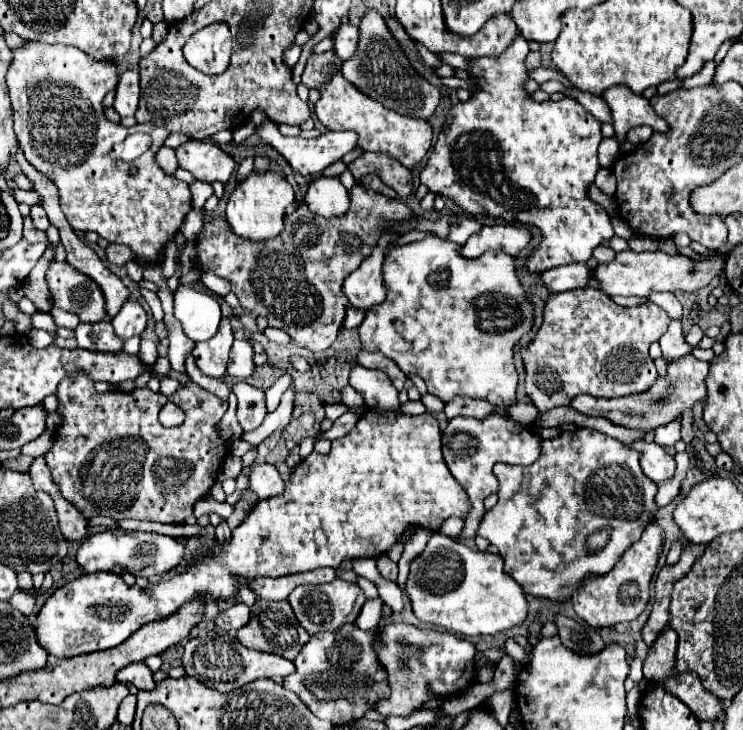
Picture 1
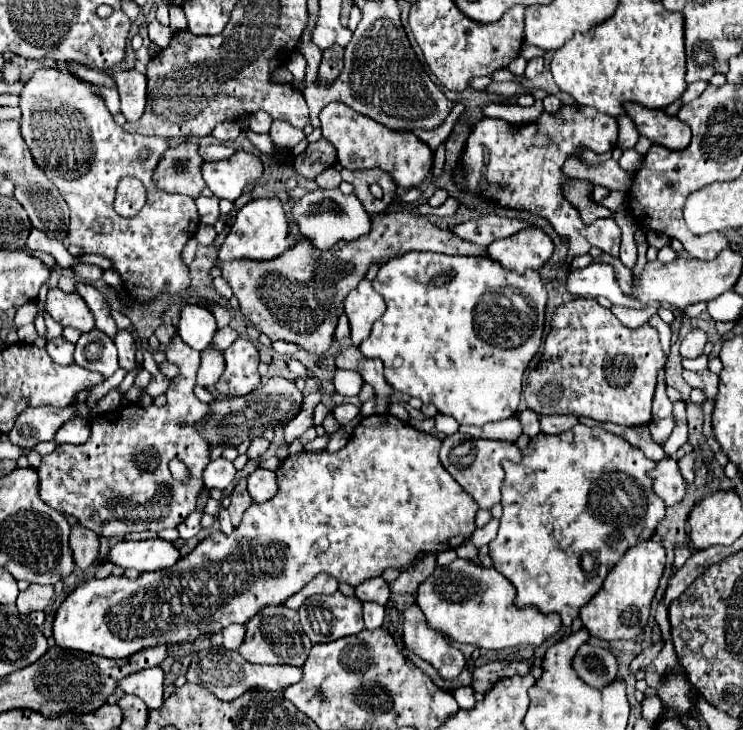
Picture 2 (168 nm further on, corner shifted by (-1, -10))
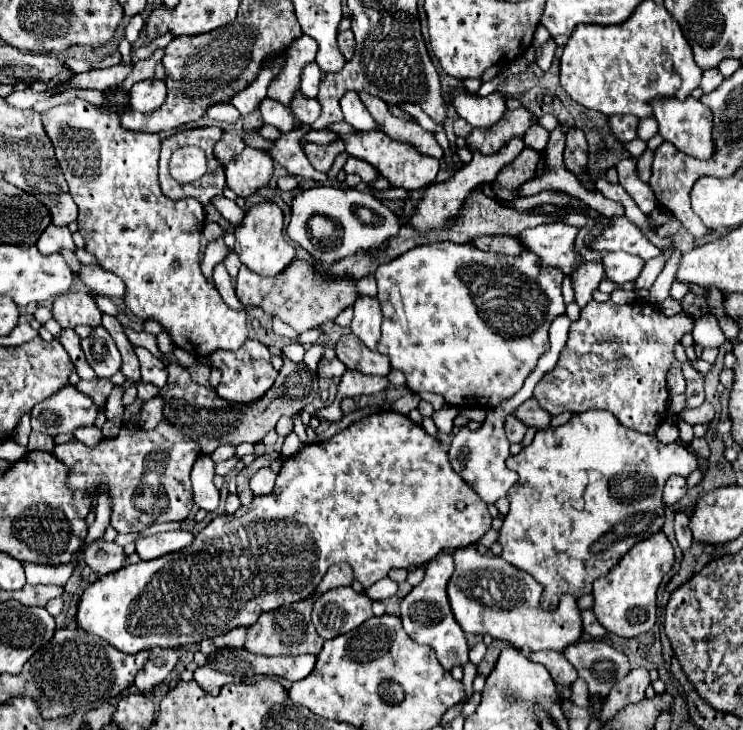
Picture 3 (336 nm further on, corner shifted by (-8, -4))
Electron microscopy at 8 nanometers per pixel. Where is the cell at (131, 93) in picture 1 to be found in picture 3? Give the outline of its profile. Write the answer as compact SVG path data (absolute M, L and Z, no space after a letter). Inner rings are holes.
M140 81L130 89L130 107L140 113L150 113L158 109L166 99L164 81Z

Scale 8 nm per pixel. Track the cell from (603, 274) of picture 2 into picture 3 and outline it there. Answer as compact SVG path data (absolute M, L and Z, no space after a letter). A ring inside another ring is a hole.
M606 253L604 255L604 267L606 267L606 277L614 283L626 283L626 281L636 281L640 271L644 269L644 259L638 255L630 253Z

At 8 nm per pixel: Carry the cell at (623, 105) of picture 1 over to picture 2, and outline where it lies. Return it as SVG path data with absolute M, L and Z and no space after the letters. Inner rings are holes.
M627 103L625 113L633 119L639 135L647 137L655 145L679 151L685 149L691 141L691 129L677 117L663 115L661 111L647 109L639 103Z

